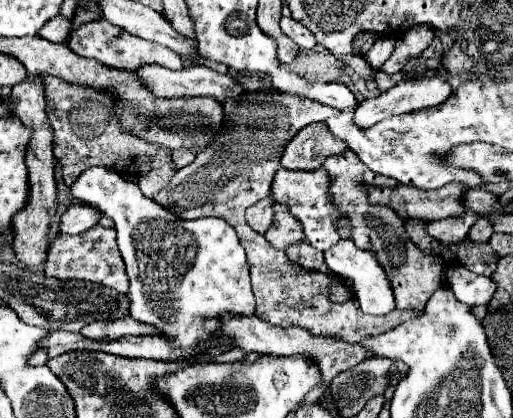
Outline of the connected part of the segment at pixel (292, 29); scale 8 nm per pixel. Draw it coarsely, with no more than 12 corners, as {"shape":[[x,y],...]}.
{"shape":[[282,18],[282,32],[300,48],[314,48],[316,38],[294,18]]}

